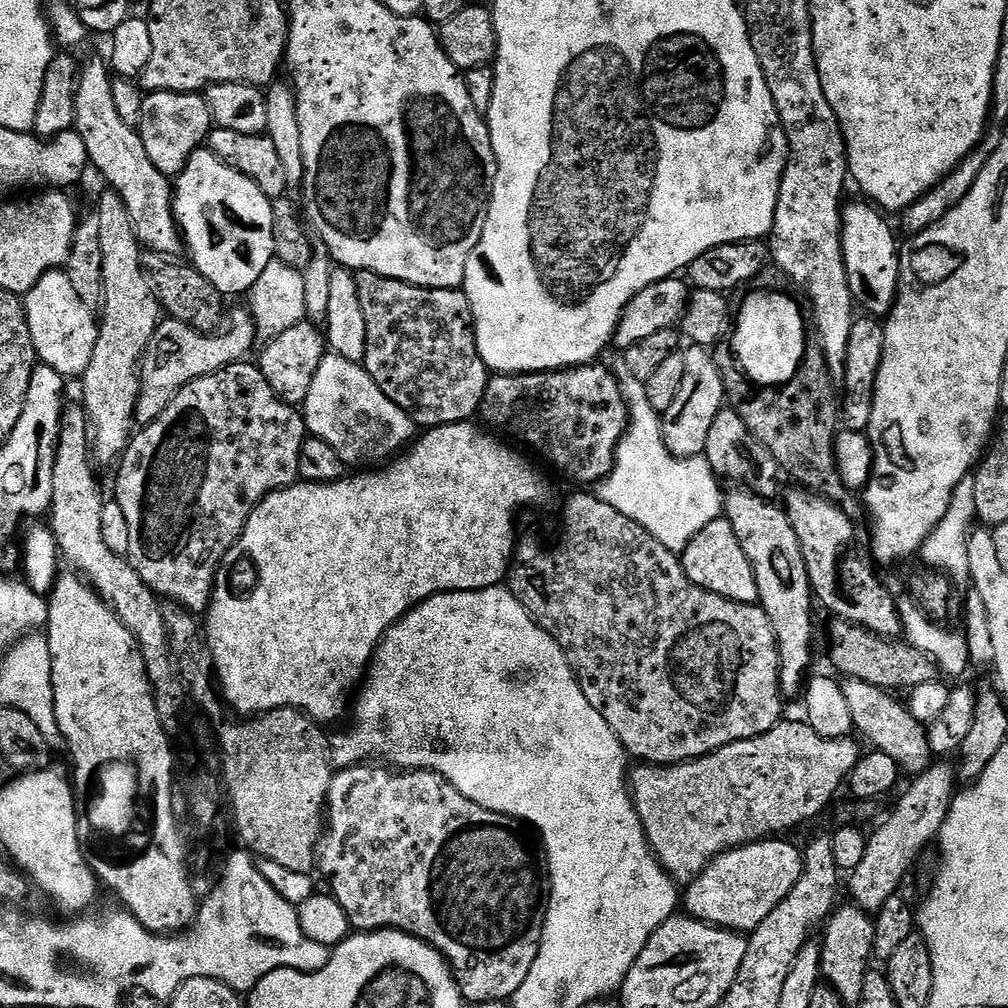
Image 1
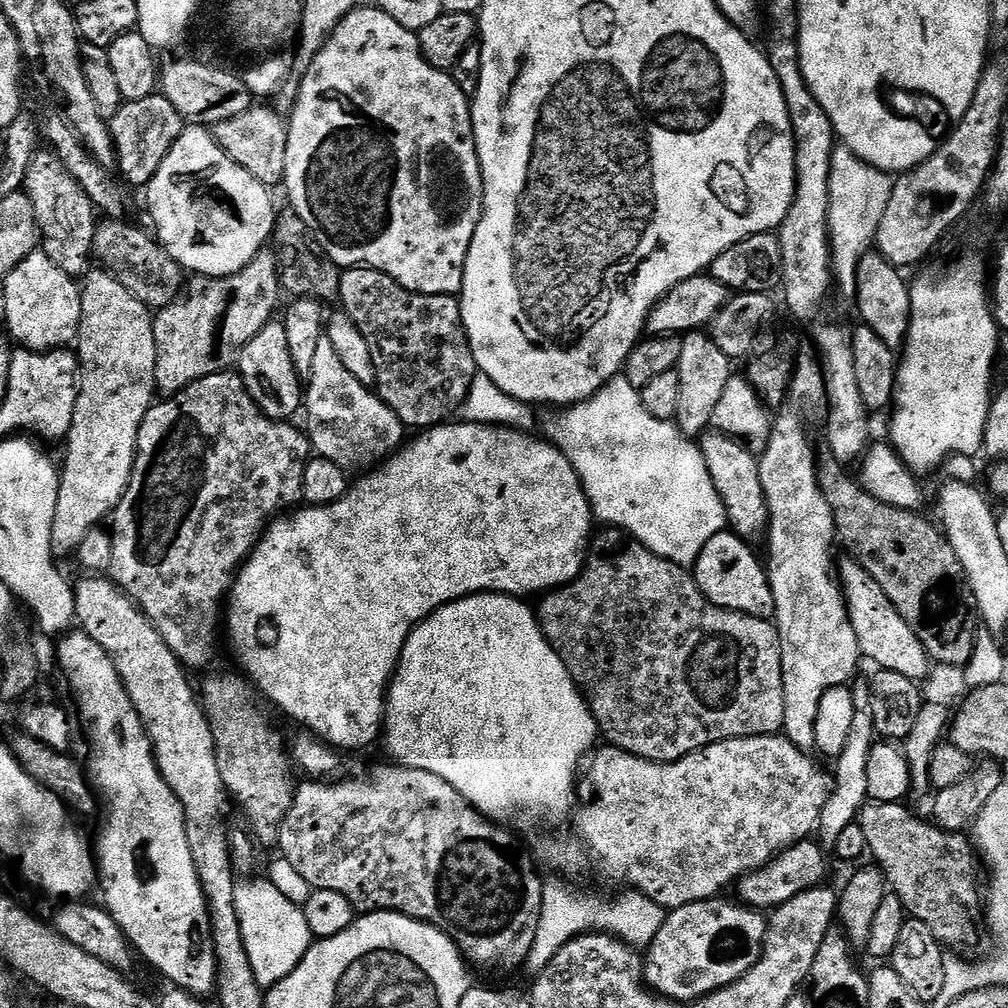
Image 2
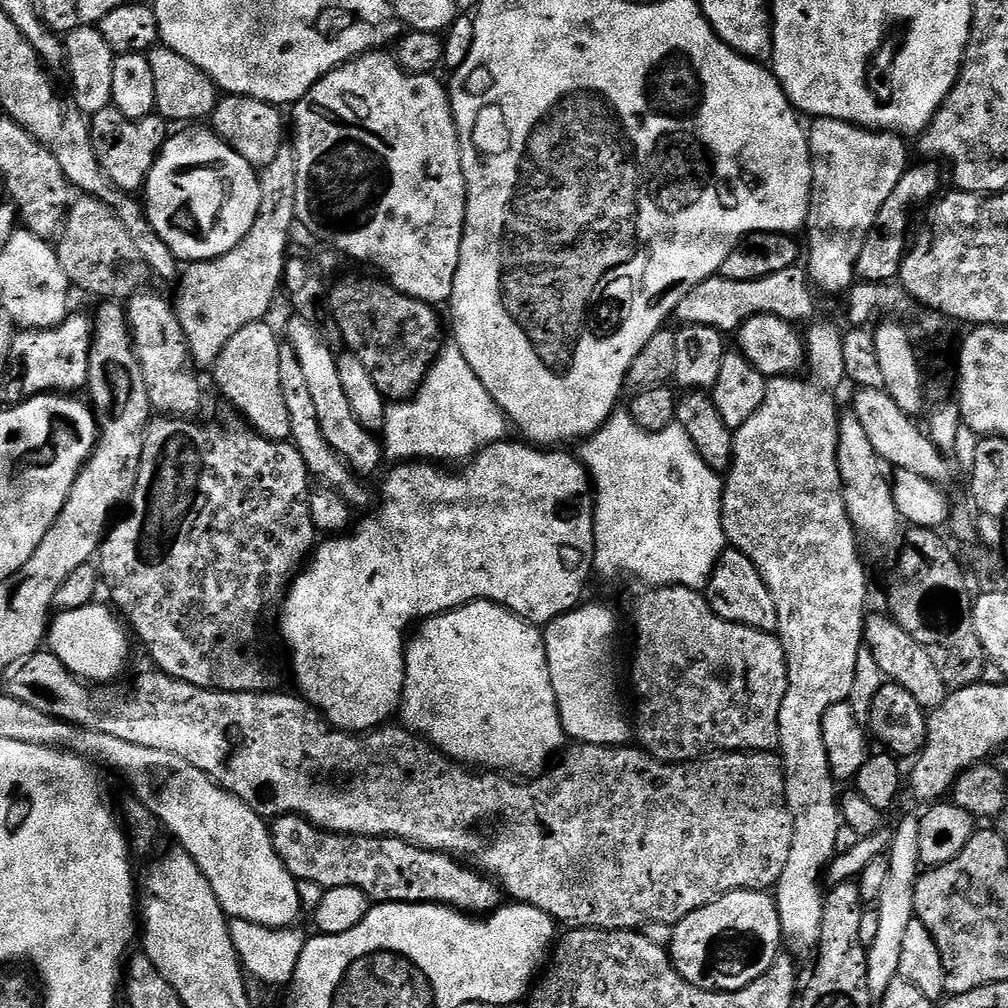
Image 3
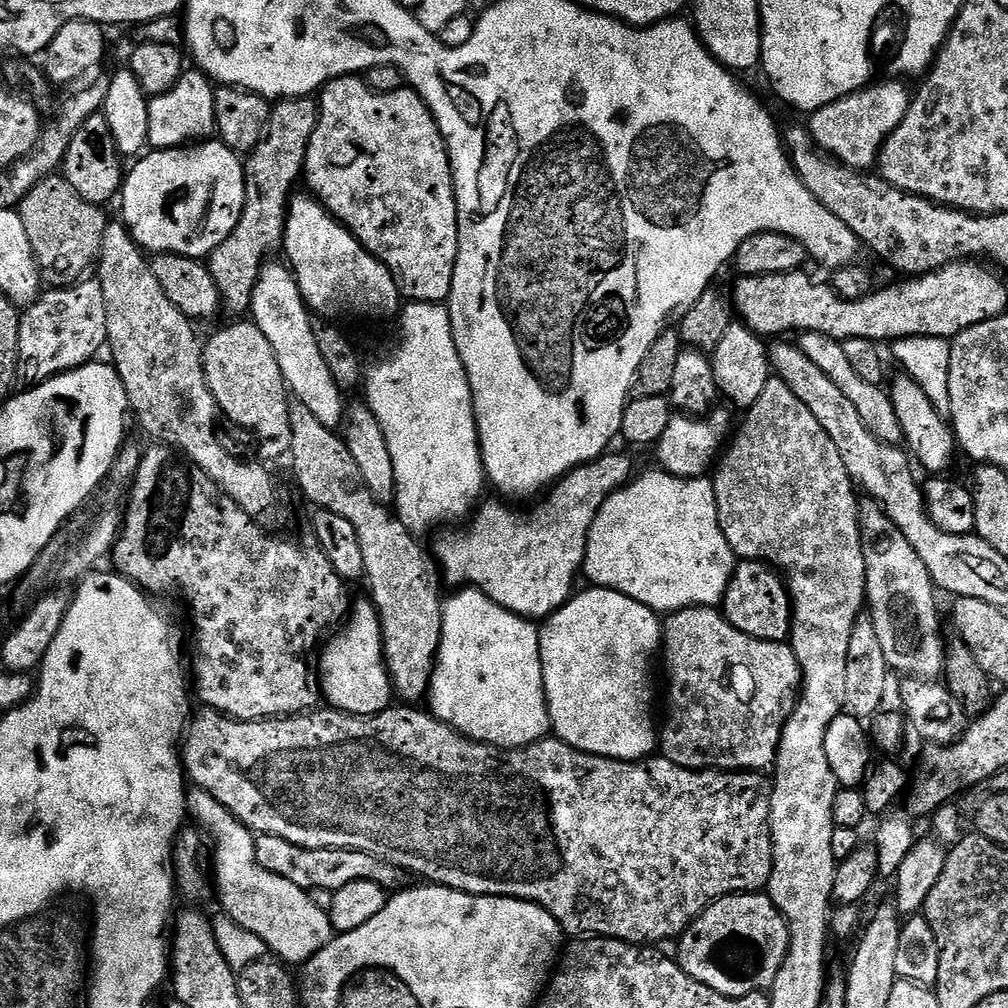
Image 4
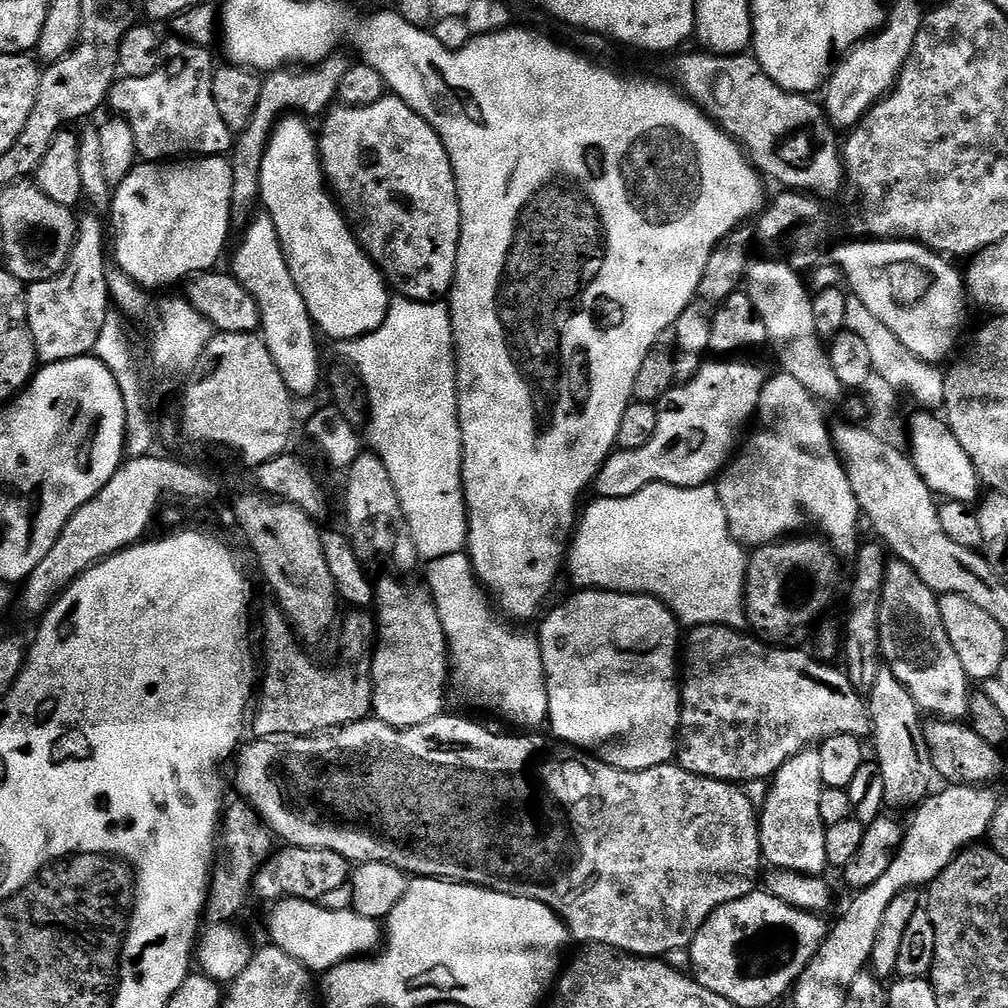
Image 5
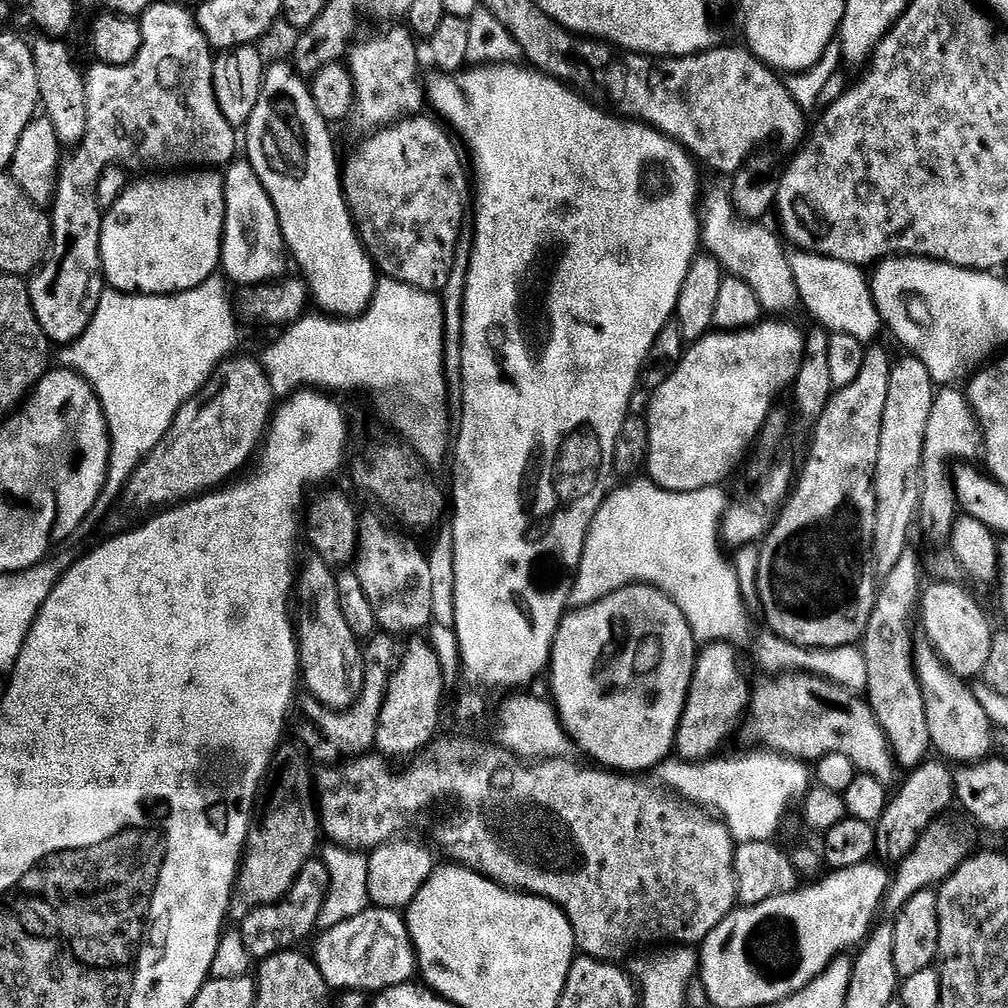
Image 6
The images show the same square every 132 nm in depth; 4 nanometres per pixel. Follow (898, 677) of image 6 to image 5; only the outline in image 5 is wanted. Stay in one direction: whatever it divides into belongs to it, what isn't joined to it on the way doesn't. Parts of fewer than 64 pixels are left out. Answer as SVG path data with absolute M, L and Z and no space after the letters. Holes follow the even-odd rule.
M881 667L874 681L874 690L866 694L870 717L870 741L876 747L874 762L882 770L882 786L886 790L885 805L892 808L915 809L924 803L933 791L932 780L937 779L934 762L924 737L925 721L920 707L910 698L910 690L894 678L892 671Z

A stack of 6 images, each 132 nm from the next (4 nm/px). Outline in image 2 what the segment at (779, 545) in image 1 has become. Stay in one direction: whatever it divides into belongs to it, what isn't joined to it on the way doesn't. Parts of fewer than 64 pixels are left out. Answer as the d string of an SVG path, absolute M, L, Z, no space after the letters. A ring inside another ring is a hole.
M709 430L699 437L700 453L706 458L706 470L710 470L710 478L714 482L714 490L718 490L718 498L722 498L724 509L728 515L728 528L737 536L753 538L765 531L768 526L768 507L766 494L762 488L762 474L757 453L747 444L726 435L724 432Z

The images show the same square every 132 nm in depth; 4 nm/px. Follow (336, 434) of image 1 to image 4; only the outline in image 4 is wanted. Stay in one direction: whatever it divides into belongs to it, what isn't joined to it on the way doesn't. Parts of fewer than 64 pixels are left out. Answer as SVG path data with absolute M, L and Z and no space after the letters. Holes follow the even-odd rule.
M284 262L272 263L265 263L264 269L260 271L252 295L251 319L260 327L262 334L266 334L270 346L274 346L274 354L289 393L309 408L318 417L318 422L322 422L322 426L339 429L346 420L345 393L334 382L330 366L326 366L318 350L318 342L314 342L313 317L298 290L298 282L292 275L291 267Z

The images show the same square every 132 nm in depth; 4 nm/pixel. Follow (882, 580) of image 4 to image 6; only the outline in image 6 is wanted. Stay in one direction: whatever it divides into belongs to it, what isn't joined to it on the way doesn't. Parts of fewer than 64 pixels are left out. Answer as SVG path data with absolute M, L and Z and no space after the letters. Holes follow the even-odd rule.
M926 638L915 641L912 661L916 664L916 677L922 686L922 698L926 702L926 723L930 726L933 749L945 761L956 766L989 759L993 751L994 725L986 710L982 710L982 702L974 698L971 687L946 667Z

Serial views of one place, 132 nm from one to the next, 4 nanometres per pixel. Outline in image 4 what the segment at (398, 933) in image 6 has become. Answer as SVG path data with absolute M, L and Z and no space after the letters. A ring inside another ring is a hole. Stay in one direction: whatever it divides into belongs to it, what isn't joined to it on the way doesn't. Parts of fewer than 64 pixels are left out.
M193 787L186 796L186 812L191 819L193 816L197 820L195 823L205 833L208 831L212 835L212 840L216 843L216 880L214 879L214 886L217 899L220 898L225 910L224 914L231 921L260 937L267 949L271 953L276 952L277 954L274 954L288 966L307 964L310 957L318 954L318 950L325 948L334 939L331 915L325 909L319 908L305 889L294 886L294 882L287 881L281 875L272 874L270 870L261 866L256 853L256 836L241 820L234 818L234 814L230 814L230 810L226 810L226 806L222 806L203 788Z

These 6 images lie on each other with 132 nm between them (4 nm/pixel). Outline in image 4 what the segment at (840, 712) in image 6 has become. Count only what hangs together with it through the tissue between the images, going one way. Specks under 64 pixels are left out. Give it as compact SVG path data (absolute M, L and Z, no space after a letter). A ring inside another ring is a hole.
M719 607L683 608L671 613L662 624L662 657L664 656L664 672L668 675L668 717L662 720L662 752L667 759L683 768L698 768L701 770L723 770L725 772L742 772L751 770L763 773L775 765L780 757L780 739L790 714L796 708L796 702L802 691L802 675L800 663L794 654L791 643L770 642L759 640L750 634L742 634L733 626Z

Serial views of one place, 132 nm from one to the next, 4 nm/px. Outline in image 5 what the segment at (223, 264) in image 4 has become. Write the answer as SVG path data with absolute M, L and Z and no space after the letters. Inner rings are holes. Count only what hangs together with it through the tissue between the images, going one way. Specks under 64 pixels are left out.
M337 50L319 64L311 66L281 66L275 72L269 72L263 77L258 94L258 106L254 106L254 118L250 118L246 130L238 133L230 149L233 217L251 217L254 212L252 207L257 207L264 147L272 137L276 121L289 114L320 118L333 107L338 97L338 86L342 86L342 77L346 74L350 63L349 57L344 57L342 53L343 51Z

